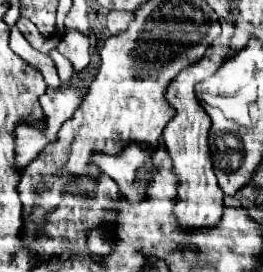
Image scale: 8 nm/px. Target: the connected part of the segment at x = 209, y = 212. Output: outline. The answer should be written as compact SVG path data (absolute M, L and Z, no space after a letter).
M215 45L211 47L213 51L209 55L213 57L205 57L203 61L195 63L193 67L183 69L177 79L169 85L167 89L167 101L171 103L171 107L177 109L175 117L171 119L171 123L165 127L163 133L163 143L167 147L167 153L171 157L173 163L173 171L177 177L177 203L175 203L175 221L179 229L207 229L207 227L215 227L223 215L223 191L217 185L217 177L213 173L211 167L211 153L209 153L209 143L207 143L207 135L209 135L209 127L211 127L211 119L207 117L207 113L203 111L203 107L199 105L193 87L211 77L223 61L219 61L219 57L225 57L225 53L229 51L227 45Z

